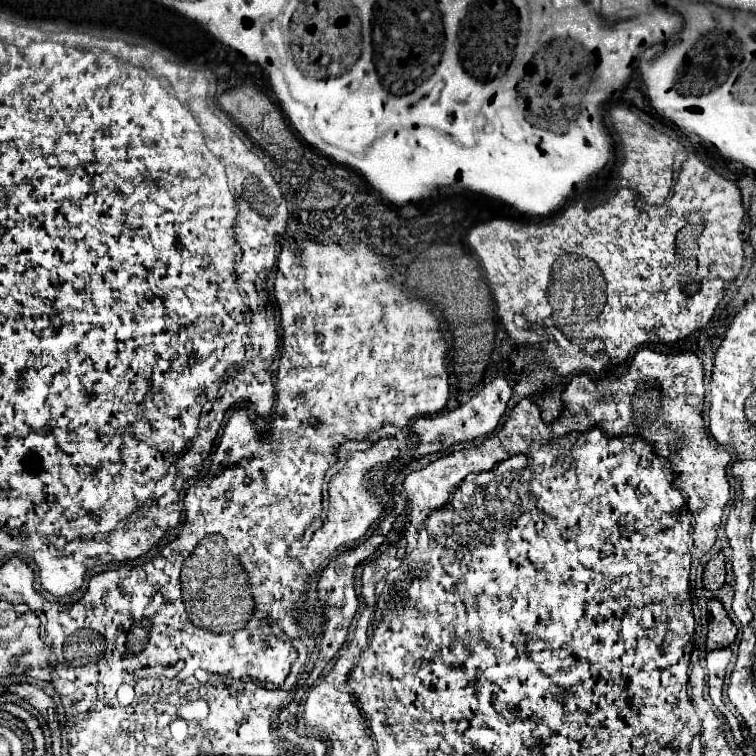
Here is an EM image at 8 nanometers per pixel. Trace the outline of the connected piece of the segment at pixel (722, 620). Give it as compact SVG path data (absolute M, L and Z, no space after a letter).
M710 600L708 602L708 612L712 614L710 618L710 626L708 626L708 640L706 640L706 648L708 650L716 650L716 648L726 648L728 644L734 642L736 638L736 626L732 624L732 620L728 618L724 606L720 600Z

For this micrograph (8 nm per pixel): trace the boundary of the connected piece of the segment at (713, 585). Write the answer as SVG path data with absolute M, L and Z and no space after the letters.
M716 554L706 566L704 566L704 588L710 592L716 592L726 578L724 568L724 554Z

